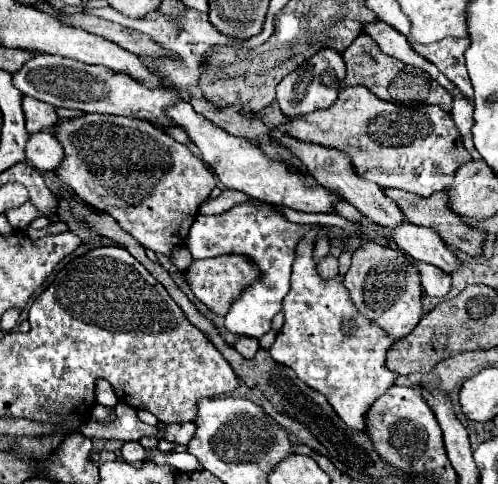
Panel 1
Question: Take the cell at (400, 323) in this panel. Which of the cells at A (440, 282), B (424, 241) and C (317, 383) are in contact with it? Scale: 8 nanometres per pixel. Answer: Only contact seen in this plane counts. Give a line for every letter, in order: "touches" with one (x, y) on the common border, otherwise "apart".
A: touches (419, 277)
B: touches (404, 252)
C: touches (363, 315)

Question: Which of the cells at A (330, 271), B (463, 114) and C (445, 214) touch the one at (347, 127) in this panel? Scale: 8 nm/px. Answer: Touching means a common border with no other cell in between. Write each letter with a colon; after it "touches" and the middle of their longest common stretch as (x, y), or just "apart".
A: apart
B: touches (461, 136)
C: touches (415, 193)

